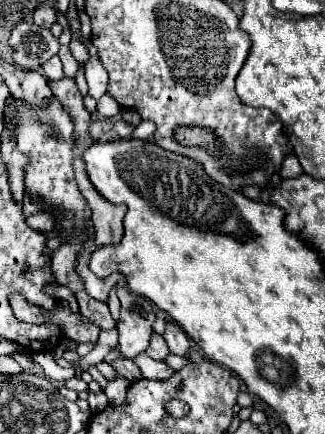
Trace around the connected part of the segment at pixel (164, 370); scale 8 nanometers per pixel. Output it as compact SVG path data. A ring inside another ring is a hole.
M147 353L133 357L133 363L141 369L143 379L169 379L169 375L173 373L173 369L169 365L165 365L163 361L155 361L155 359L147 357Z

